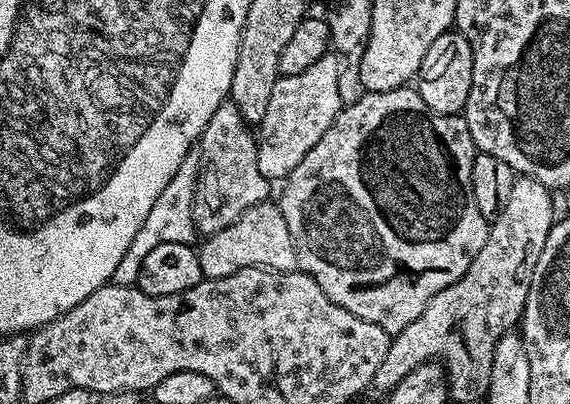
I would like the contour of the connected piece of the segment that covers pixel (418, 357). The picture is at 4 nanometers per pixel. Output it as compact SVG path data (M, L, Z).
M529 175L513 178L510 197L506 197L500 216L491 220L486 245L478 249L478 257L470 261L470 269L466 269L454 285L435 295L422 317L389 342L388 352L382 365L378 365L374 380L377 388L395 387L404 380L406 373L439 356L436 354L449 341L452 327L460 334L464 351L477 373L480 377L487 376L500 339L523 320L534 269L538 257L542 257L542 249L546 249L546 237L552 231L552 195L550 188Z

